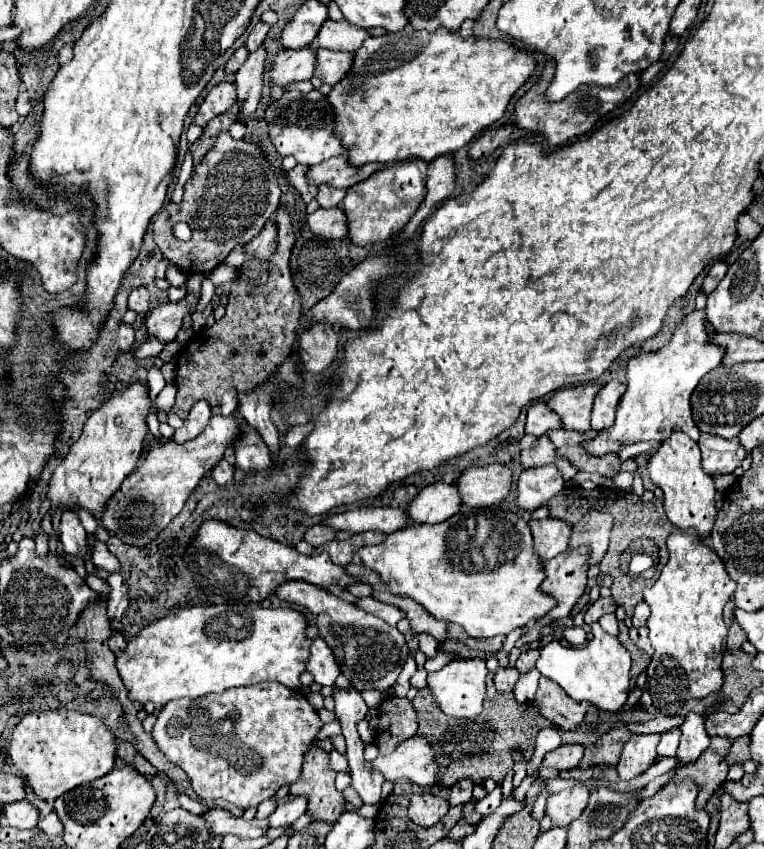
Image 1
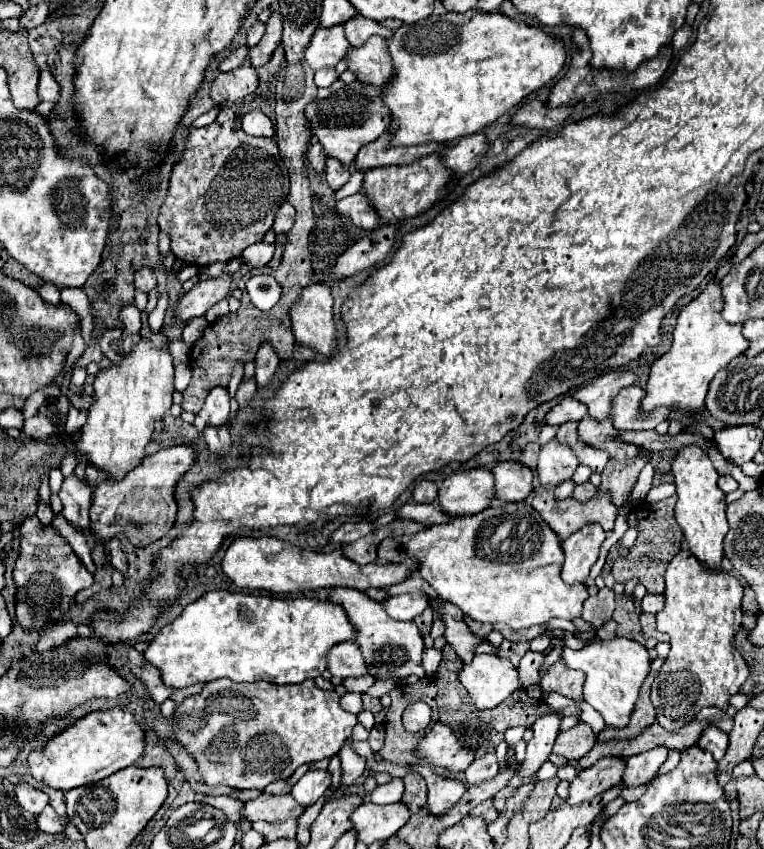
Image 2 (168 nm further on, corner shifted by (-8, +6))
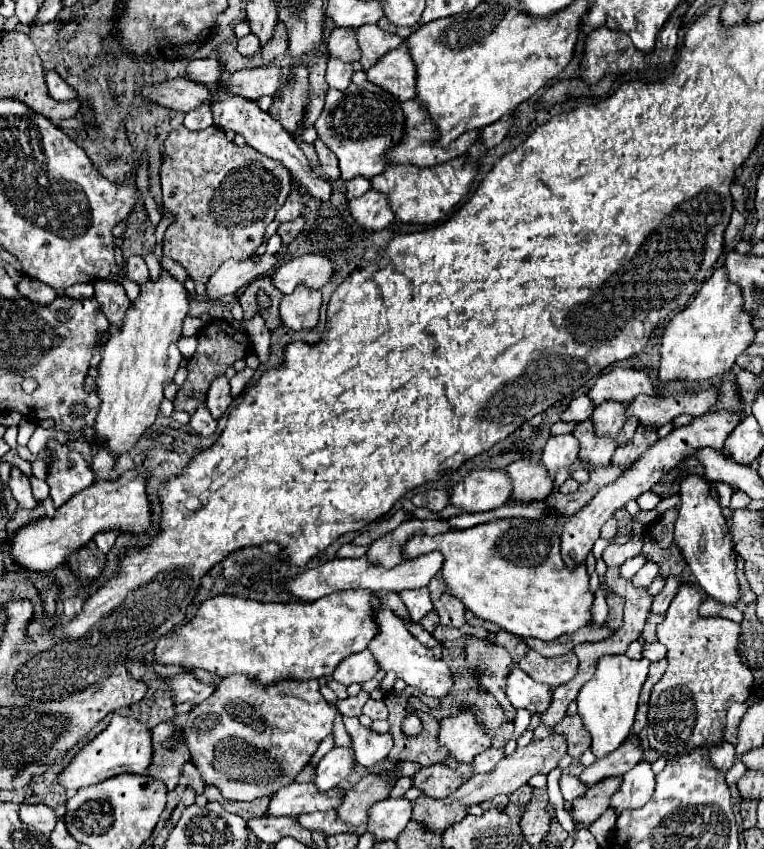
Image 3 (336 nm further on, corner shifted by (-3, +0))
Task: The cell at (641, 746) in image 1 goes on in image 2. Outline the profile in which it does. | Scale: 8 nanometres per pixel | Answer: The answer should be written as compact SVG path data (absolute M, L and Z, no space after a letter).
M655 747L651 751L629 757L627 769L623 773L623 785L637 787L637 785L649 783L657 775L657 771L665 763L665 759L667 759L667 749L663 749L663 747Z

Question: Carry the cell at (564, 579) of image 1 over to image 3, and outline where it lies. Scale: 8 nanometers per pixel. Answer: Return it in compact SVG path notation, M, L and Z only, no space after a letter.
M716 411L716 413L708 413L702 417L696 417L690 425L674 429L668 437L656 441L656 445L652 445L626 473L622 473L614 483L606 485L602 491L598 491L598 495L590 501L590 505L586 505L586 509L578 511L578 515L570 517L570 521L562 527L562 535L560 535L560 551L562 551L562 559L566 563L566 567L574 569L582 563L586 563L586 557L592 551L592 545L596 543L596 539L600 537L600 529L602 525L622 507L626 507L628 501L636 499L638 495L642 495L644 491L650 491L652 485L656 485L660 481L660 477L676 467L682 459L690 457L694 453L694 449L700 447L714 447L718 451L722 451L722 445L726 441L726 437L732 433L732 429L740 423L740 417L736 411Z

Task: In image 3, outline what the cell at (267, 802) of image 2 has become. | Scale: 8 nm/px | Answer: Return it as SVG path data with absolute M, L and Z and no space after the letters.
M310 783L306 785L286 785L278 789L268 805L270 817L294 817L300 813L316 813L316 811L330 811L338 807L340 797L344 795L344 789L334 787L326 793L314 793L310 789Z

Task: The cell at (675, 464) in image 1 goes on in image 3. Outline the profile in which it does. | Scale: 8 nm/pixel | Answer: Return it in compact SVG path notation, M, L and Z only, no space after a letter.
M688 475L680 481L678 495L680 495L680 507L678 507L678 519L674 525L674 543L682 549L682 555L694 575L694 581L706 591L708 597L718 599L722 603L738 603L740 589L738 589L738 581L736 581L736 557L732 551L732 535L728 531L728 525L726 525L726 519L722 515L718 501L710 495L708 481L700 475Z

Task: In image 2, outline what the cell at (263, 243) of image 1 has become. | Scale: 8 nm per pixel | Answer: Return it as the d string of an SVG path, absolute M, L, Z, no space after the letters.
M283 203L283 207L279 209L279 215L275 217L275 223L273 223L275 233L287 233L291 229L293 221L295 221L295 207L291 203Z

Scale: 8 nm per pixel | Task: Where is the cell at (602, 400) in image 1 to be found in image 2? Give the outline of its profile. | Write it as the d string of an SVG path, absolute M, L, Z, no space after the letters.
M637 385L633 387L625 387L623 391L619 391L619 395L615 397L613 403L613 425L621 431L639 431L639 429L655 429L655 425L659 425L661 421L667 419L667 409L655 409L649 411L647 415L643 415L643 411L639 411L641 399L645 397L645 391Z

